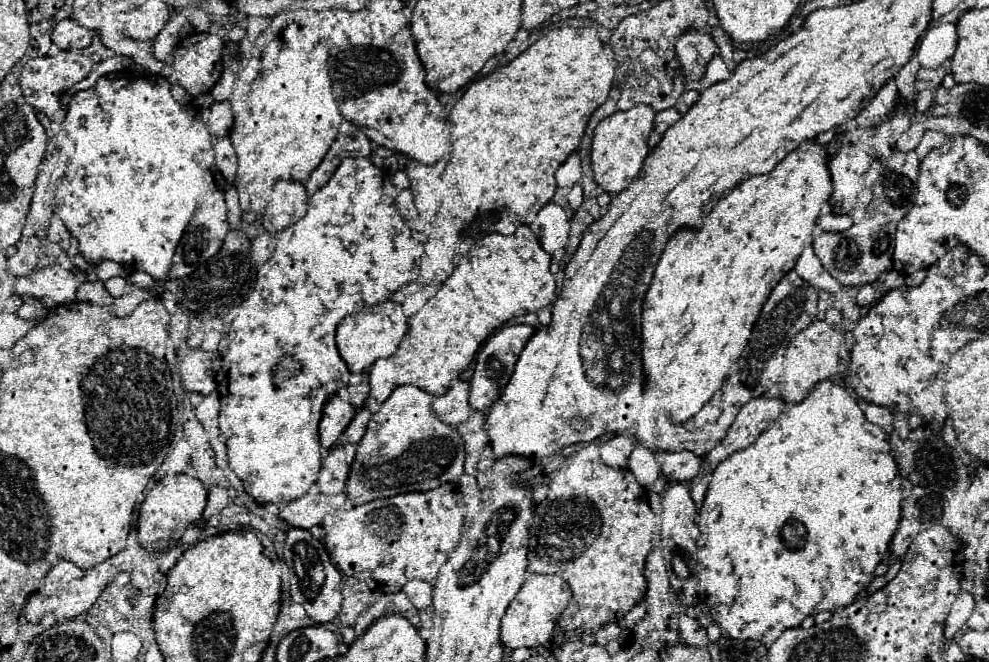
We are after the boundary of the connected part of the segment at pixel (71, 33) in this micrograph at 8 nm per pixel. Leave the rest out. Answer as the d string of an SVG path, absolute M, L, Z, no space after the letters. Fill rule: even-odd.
M66 17L60 19L54 29L52 29L52 41L58 49L64 51L84 51L94 39L94 33L80 27L80 23L76 23L76 19Z

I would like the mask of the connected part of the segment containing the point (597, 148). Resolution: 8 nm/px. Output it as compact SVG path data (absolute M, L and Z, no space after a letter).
M640 103L628 111L616 111L614 115L600 121L592 147L592 171L596 183L602 185L606 193L620 193L632 183L632 179L642 175L644 159L650 151L648 137L652 133L652 119L654 111Z

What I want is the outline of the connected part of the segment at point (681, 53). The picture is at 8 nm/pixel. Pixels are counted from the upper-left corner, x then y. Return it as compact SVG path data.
M688 31L688 35L680 35L680 43L676 43L676 55L686 75L692 79L702 77L714 53L716 53L714 41L700 31Z

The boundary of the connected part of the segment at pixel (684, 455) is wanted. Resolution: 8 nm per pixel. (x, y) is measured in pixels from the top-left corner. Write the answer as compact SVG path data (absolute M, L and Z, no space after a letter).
M674 451L674 453L668 453L660 469L662 474L671 481L690 481L700 471L700 457L692 451Z

